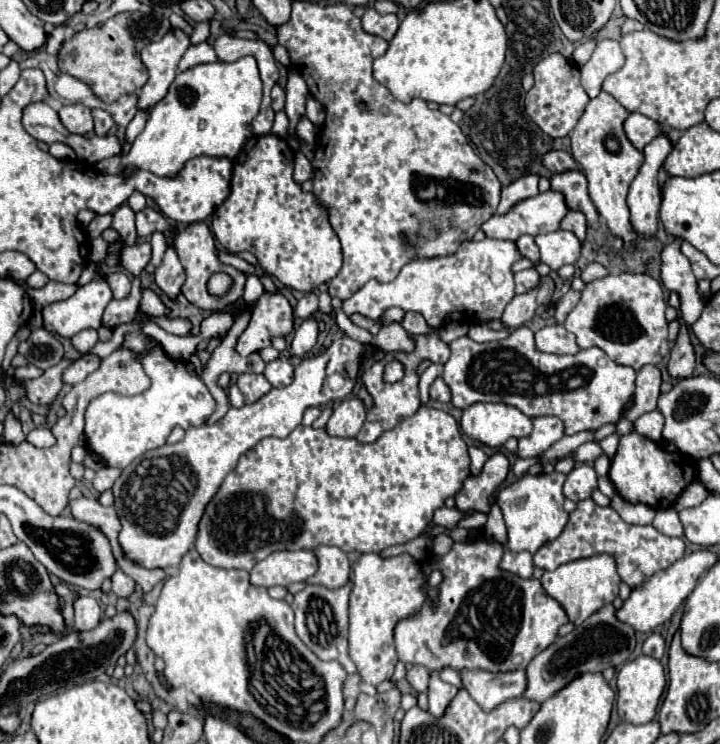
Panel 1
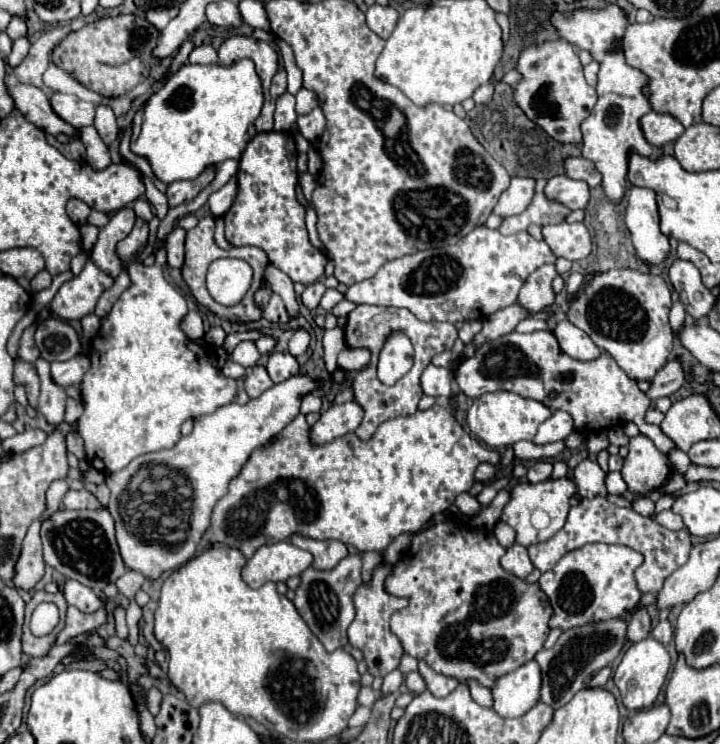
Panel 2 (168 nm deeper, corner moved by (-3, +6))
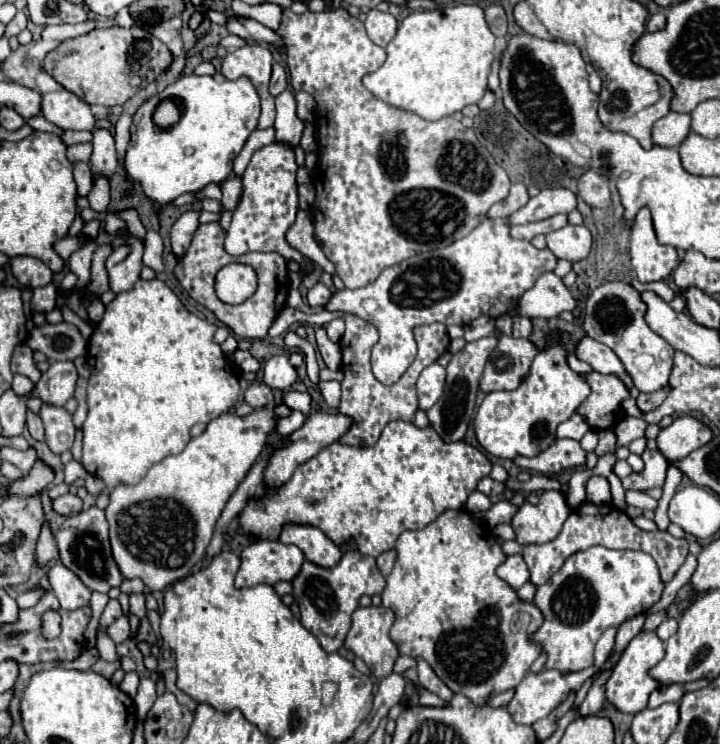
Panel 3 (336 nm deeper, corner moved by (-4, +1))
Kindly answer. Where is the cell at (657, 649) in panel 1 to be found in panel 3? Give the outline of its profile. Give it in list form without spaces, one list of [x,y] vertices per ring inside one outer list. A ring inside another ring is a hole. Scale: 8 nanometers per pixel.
[[[667,619],[657,627],[657,635],[659,635],[661,641],[667,641],[675,631],[677,631],[677,621],[675,619]]]

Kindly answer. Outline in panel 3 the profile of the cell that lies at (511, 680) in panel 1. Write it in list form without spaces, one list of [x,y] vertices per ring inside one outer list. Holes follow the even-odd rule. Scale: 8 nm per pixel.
[[[583,669],[583,671],[573,671],[573,673],[565,673],[565,671],[541,671],[537,675],[533,673],[527,673],[525,679],[517,685],[515,689],[515,697],[511,699],[511,703],[507,705],[515,723],[521,723],[521,725],[533,725],[535,721],[547,717],[557,705],[561,705],[569,693],[577,693],[581,689],[581,685],[591,677],[591,669]]]

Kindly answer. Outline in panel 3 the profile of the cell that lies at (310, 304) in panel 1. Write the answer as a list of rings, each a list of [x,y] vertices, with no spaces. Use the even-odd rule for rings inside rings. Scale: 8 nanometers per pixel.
[[[317,283],[315,287],[309,289],[307,301],[309,301],[311,307],[319,307],[319,305],[325,305],[325,303],[331,299],[331,295],[333,295],[333,293],[331,293],[323,283]]]

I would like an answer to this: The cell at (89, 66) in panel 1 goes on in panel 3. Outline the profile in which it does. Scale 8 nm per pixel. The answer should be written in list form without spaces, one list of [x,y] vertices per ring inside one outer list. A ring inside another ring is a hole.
[[[93,29],[87,35],[67,39],[57,49],[47,53],[43,61],[43,71],[49,73],[59,85],[75,93],[89,105],[115,107],[129,101],[135,91],[145,89],[159,73],[169,69],[173,55],[165,43],[149,35],[143,29]]]

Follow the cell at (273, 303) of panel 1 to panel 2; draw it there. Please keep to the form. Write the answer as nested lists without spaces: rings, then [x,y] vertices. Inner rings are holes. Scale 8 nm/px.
[[[240,342],[238,348],[232,350],[230,358],[232,358],[234,362],[242,364],[244,368],[252,368],[252,366],[258,362],[260,352],[258,352],[258,348],[256,348],[254,342]]]

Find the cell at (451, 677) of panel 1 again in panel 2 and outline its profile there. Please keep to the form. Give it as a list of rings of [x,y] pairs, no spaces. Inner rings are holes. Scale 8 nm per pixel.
[[[468,680],[466,684],[468,684],[468,688],[470,688],[472,698],[474,698],[478,704],[482,704],[482,706],[492,706],[492,698],[490,698],[490,690],[488,690],[488,688],[484,688],[482,684],[478,684],[476,680]]]

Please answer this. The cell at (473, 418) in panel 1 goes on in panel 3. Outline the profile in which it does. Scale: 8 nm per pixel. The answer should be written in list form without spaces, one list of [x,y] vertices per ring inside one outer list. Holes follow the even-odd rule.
[[[553,329],[547,335],[547,345],[541,347],[541,351],[535,355],[529,373],[521,379],[519,387],[515,391],[491,391],[485,395],[485,399],[481,401],[475,421],[473,421],[473,428],[479,445],[493,457],[499,459],[515,459],[517,455],[521,457],[537,457],[539,453],[543,453],[557,437],[557,425],[571,419],[571,415],[579,409],[579,405],[587,399],[587,395],[591,393],[589,383],[585,381],[583,375],[575,373],[569,365],[567,365],[567,349],[565,343],[569,341],[569,333]]]

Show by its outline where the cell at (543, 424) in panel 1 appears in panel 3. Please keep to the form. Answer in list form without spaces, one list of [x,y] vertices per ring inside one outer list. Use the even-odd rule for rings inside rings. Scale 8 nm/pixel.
[[[575,413],[569,421],[565,421],[565,423],[561,423],[561,425],[557,427],[557,437],[567,437],[567,439],[579,441],[589,429],[591,429],[591,427],[587,425],[585,417],[579,415],[579,413]]]

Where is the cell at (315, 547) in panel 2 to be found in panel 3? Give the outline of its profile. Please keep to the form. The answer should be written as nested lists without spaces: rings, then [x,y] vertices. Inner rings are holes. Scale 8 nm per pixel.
[[[287,523],[281,529],[279,541],[297,545],[307,561],[321,567],[333,567],[339,561],[339,555],[343,555],[341,549],[321,529],[311,525]]]

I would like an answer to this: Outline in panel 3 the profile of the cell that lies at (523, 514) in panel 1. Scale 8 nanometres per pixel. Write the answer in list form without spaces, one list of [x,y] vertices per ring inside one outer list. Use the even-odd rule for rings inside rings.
[[[543,491],[537,505],[523,503],[511,525],[517,533],[517,541],[525,543],[547,543],[555,539],[569,515],[567,501],[561,491]]]

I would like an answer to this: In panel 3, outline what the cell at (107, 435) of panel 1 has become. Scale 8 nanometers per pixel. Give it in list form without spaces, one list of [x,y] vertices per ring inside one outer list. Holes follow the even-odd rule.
[[[139,279],[139,283],[135,283],[133,291],[125,291],[125,293],[117,293],[115,299],[107,305],[105,317],[103,321],[95,327],[95,333],[89,341],[89,351],[87,351],[87,361],[91,365],[91,377],[89,377],[89,385],[87,385],[87,423],[83,423],[83,459],[81,465],[85,467],[87,473],[97,475],[105,481],[107,489],[115,489],[117,485],[135,485],[139,483],[145,473],[149,471],[151,465],[155,465],[157,461],[161,461],[167,455],[177,455],[185,449],[185,445],[189,443],[191,435],[191,427],[195,423],[209,423],[215,417],[219,417],[221,413],[227,413],[235,403],[237,397],[240,396],[239,377],[235,375],[229,359],[225,357],[225,353],[221,351],[221,347],[213,341],[213,335],[217,331],[215,323],[209,323],[205,319],[199,319],[197,315],[189,313],[181,301],[177,299],[177,295],[159,279],[151,279],[151,281],[143,281]]]

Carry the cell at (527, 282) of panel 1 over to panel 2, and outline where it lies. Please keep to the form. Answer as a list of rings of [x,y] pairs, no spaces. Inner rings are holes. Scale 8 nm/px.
[[[544,264],[538,270],[534,270],[524,286],[520,288],[520,296],[518,302],[526,308],[530,308],[532,312],[542,310],[544,306],[554,302],[554,292],[552,292],[552,280],[556,278],[556,268],[554,264]]]

